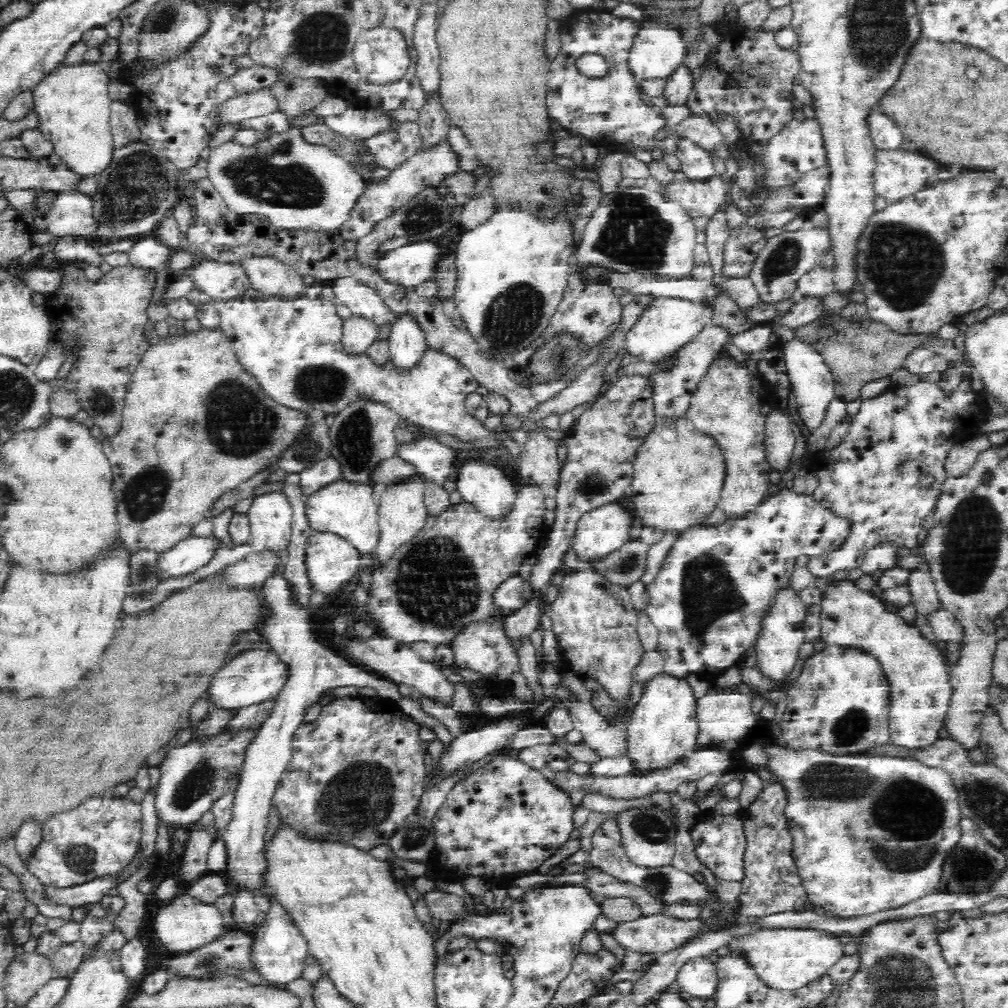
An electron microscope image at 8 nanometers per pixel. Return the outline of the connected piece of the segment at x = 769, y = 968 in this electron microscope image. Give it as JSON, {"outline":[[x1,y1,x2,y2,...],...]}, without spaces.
{"outline":[[779,928,760,930,742,940,734,940,728,947,740,947,746,951,756,973,764,983,775,989,797,989,826,974,842,956,844,944,836,933,817,928]]}

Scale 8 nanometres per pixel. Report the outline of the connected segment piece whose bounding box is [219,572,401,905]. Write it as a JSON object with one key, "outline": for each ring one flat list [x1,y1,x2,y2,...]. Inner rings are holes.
{"outline":[[278,572,274,579,263,585,264,599,269,609,268,623,261,632,262,638,280,663,284,664,287,677,280,690,269,704,268,718,262,722,245,748,240,786,234,798,233,813,219,834,225,846,227,884,233,894,259,892,271,905,273,892,266,886,266,855,264,855,264,833,268,824,268,810,272,803,280,775,291,757,291,738,300,724,304,723,306,710,317,702,325,691,337,686,363,686,376,690,377,694,394,702,401,697,398,684,384,676,363,670,349,659,340,658,327,650,313,636,309,612,298,611,288,591,288,582]]}

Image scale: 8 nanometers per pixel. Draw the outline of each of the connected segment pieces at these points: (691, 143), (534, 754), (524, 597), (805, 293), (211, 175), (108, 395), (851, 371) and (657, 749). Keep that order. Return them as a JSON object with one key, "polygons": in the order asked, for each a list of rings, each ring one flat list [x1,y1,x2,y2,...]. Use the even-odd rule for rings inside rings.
{"polygons":[[[686,136,678,138,674,147,674,153,680,161,680,171,686,174,689,180,706,181,716,175,716,166,708,149]],[[560,744,534,745,530,748,523,748,520,752,520,760,543,773,566,772,572,770,572,766,578,762,574,755,568,753,568,749]],[[514,576,510,581,498,588,495,594,495,605,500,615,509,615,519,612,530,602,531,592,527,582,520,576]],[[819,264,798,278,794,295,799,298,820,298,835,290,834,270]],[[294,127,290,131,273,134,273,138,260,147,244,149,232,142,225,143,209,152,207,162,208,178,224,197,228,207,242,216,262,214,281,230,310,229,315,232,339,232,350,220,350,214,368,184,349,160,338,156,326,146,307,144,300,137,300,129]],[[62,262,54,267,59,279,56,288,46,294,43,305,49,331,41,358,46,358,54,346,60,348,62,363,74,358,68,374,65,374,63,388,77,396,81,408,101,428,102,436,111,435,120,428,126,384,151,346,144,324,150,319,148,308,152,303,158,270,130,264,115,266,93,281,75,262]],[[841,315,818,316,808,324,794,330,804,341,812,343,824,357,835,381,835,396,844,402,859,397,860,389,867,383,890,376,903,366,908,354,926,347,928,342,941,343,938,333,912,333,901,335,890,330,885,324,872,319,854,320]],[[663,670,649,676,642,686,640,700,632,706,626,730,628,732,628,755,636,760,636,770,655,769,673,763,679,756,696,750,696,736,699,734,697,720,697,699,686,677,679,677]]]}

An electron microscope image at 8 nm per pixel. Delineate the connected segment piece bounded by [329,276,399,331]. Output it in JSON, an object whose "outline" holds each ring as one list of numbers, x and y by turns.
{"outline":[[354,276,342,277,329,283,336,294,336,301,351,309,352,314,369,320,378,329,387,328,398,322,396,314,378,295,376,289,369,287]]}

